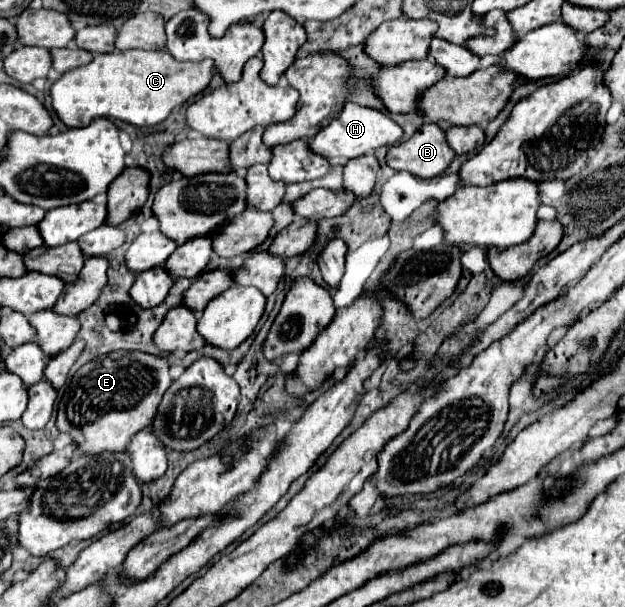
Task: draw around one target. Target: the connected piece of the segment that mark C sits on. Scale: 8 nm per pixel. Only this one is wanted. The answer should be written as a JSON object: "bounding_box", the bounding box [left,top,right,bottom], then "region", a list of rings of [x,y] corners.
{"bounding_box":[50,49,214,127],"region":[[[130,49],[130,51],[114,51],[114,53],[96,55],[96,59],[90,65],[64,73],[50,89],[50,95],[54,93],[52,107],[54,107],[56,115],[68,127],[86,127],[86,125],[90,125],[90,121],[94,117],[120,119],[120,121],[126,121],[126,123],[132,123],[138,127],[146,127],[146,125],[162,123],[176,105],[182,105],[190,97],[202,93],[210,85],[212,77],[214,77],[214,61],[212,59],[194,63],[194,61],[178,61],[168,51]]]}

